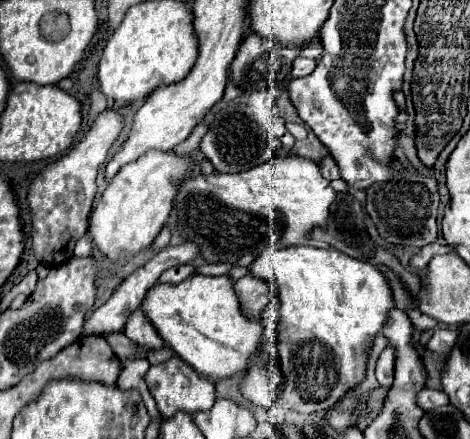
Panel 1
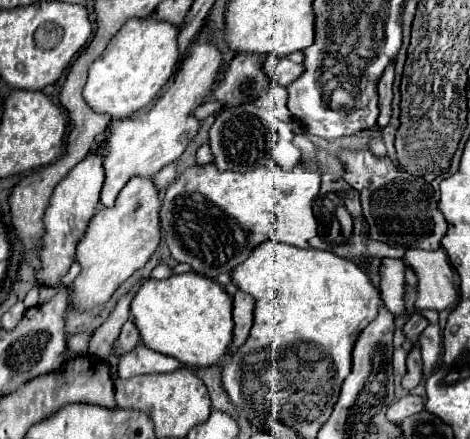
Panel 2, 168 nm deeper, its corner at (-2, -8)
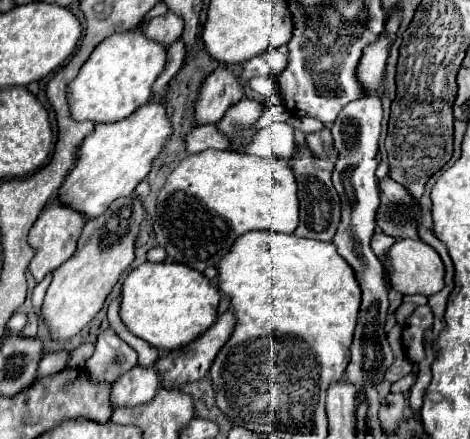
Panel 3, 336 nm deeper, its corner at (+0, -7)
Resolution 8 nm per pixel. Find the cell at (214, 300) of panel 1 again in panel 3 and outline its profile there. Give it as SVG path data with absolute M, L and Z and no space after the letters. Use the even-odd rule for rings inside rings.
M146 261L132 269L122 283L120 319L136 337L148 341L152 347L172 351L174 347L188 345L192 339L196 339L196 335L214 323L218 301L218 287L214 287L202 273L176 261Z

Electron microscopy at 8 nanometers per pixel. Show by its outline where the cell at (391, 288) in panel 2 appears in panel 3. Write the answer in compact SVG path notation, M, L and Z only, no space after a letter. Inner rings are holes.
M374 233L372 237L372 251L380 257L380 261L384 261L384 253L388 251L388 247L394 243L396 239L386 235L386 233Z

